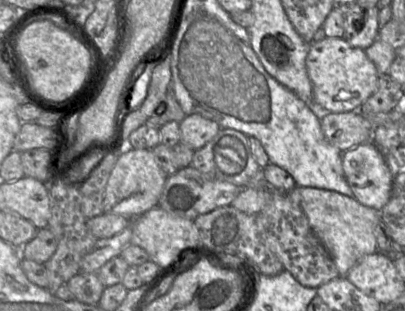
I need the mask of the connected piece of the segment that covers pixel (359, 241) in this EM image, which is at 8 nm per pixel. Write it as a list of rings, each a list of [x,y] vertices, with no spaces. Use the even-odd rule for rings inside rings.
[[[295,186],[288,194],[297,195],[297,201],[306,214],[312,231],[329,252],[339,276],[346,276],[364,256],[378,251],[376,227],[381,222],[380,210],[364,206],[354,197],[332,190]]]

